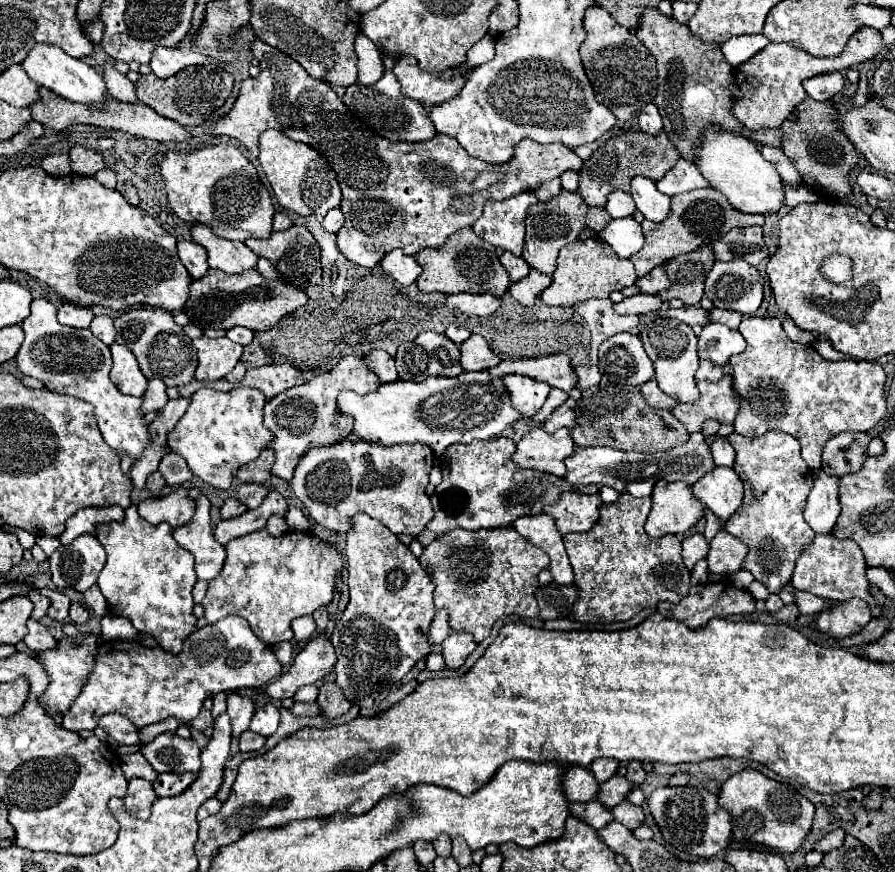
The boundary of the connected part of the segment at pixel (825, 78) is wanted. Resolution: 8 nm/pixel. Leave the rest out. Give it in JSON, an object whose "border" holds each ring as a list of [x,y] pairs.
{"border":[[[825,72],[819,76],[813,76],[803,82],[803,88],[813,100],[831,100],[837,96],[845,86],[845,78],[839,72]]]}

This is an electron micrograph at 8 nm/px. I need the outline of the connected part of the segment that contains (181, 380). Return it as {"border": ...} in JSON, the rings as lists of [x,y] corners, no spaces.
{"border":[[[135,308],[115,318],[117,338],[115,342],[127,346],[143,372],[145,378],[159,378],[165,386],[185,386],[193,380],[197,368],[197,352],[191,346],[191,338],[185,336],[183,328],[173,322],[173,314],[161,308]]]}

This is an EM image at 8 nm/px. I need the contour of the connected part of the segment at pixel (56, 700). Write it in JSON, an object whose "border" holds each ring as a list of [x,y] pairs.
{"border":[[[85,634],[85,640],[75,640],[75,638],[65,638],[61,640],[61,646],[55,650],[47,650],[37,654],[37,662],[45,666],[45,670],[51,676],[49,688],[45,692],[45,696],[41,698],[43,706],[47,708],[47,712],[51,716],[65,714],[65,710],[73,704],[73,700],[77,698],[77,694],[81,692],[81,686],[85,682],[85,676],[89,676],[89,672],[93,670],[93,662],[95,662],[95,654],[99,648],[99,636],[95,634]]]}

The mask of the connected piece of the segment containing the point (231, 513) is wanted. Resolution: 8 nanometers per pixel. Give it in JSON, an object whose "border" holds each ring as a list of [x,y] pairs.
{"border":[[[227,498],[225,500],[225,504],[223,504],[223,508],[221,508],[221,520],[229,520],[229,518],[237,518],[239,514],[243,514],[247,508],[245,508],[245,504],[241,504],[241,502],[237,502],[235,498]]]}

